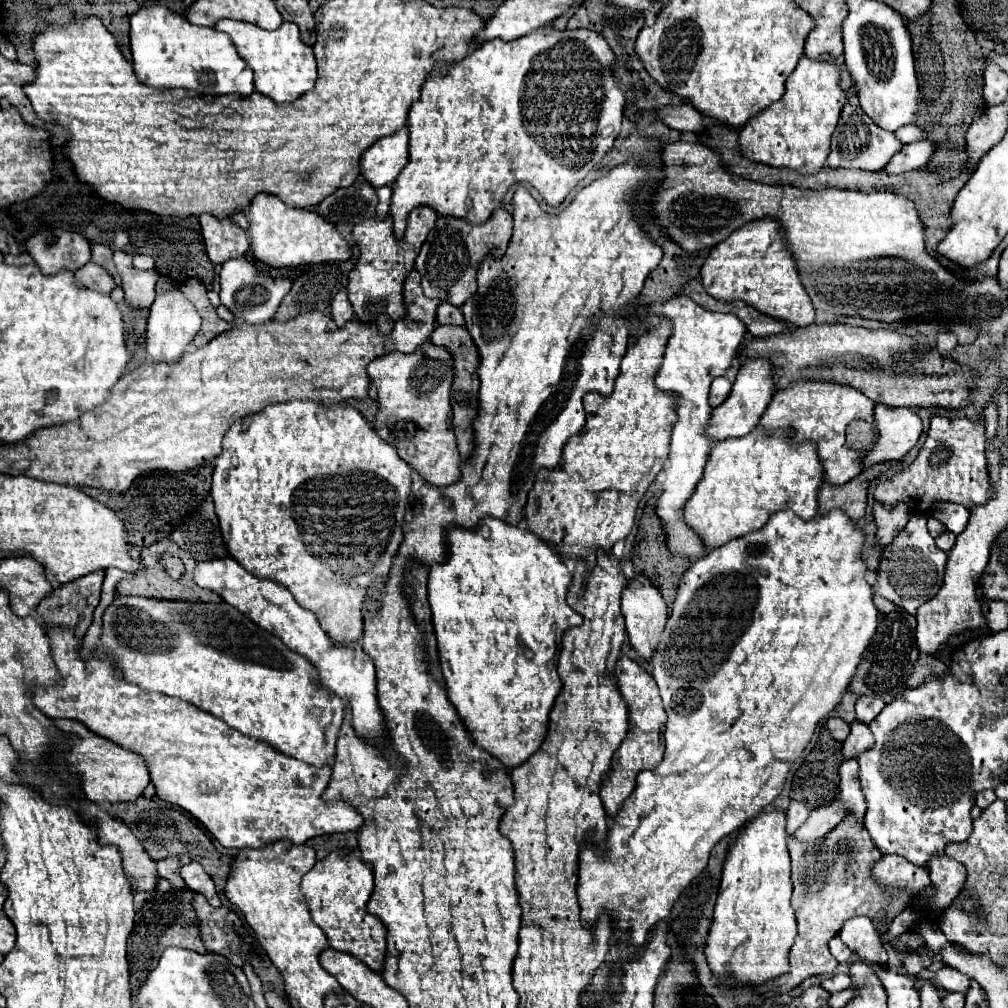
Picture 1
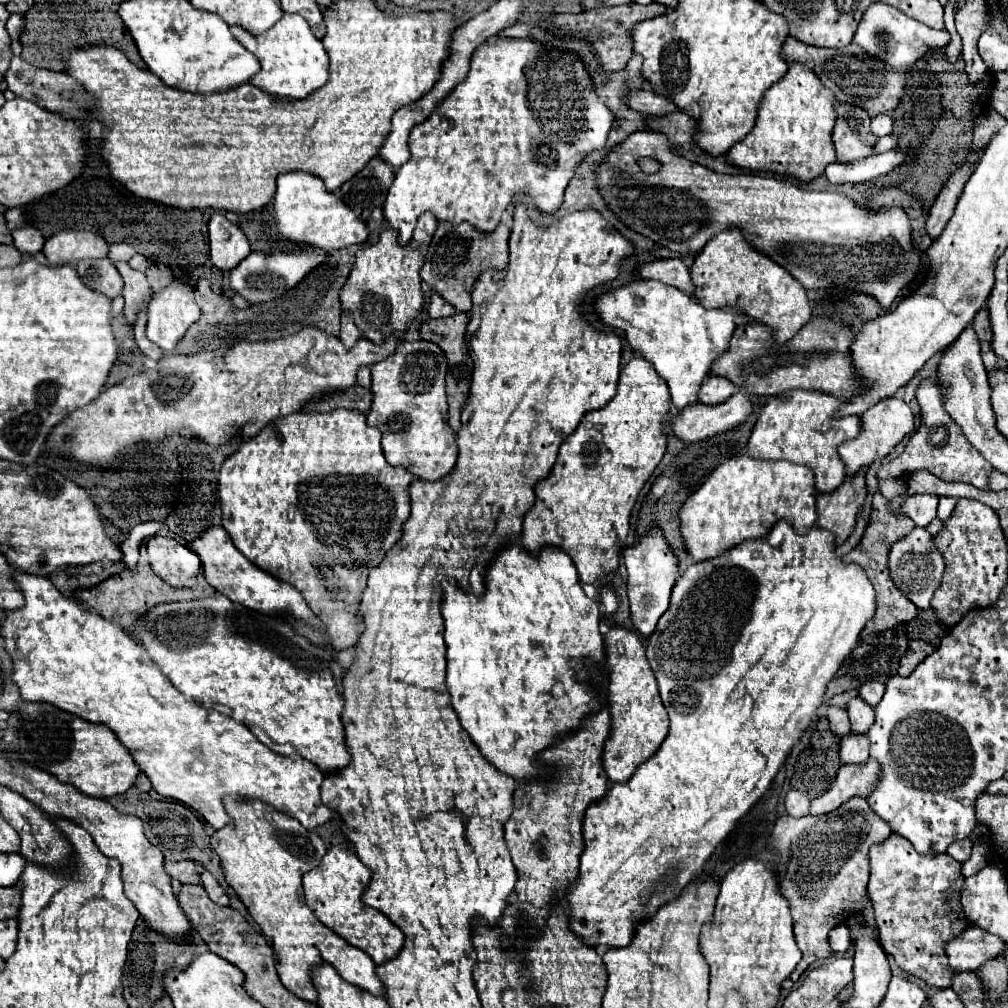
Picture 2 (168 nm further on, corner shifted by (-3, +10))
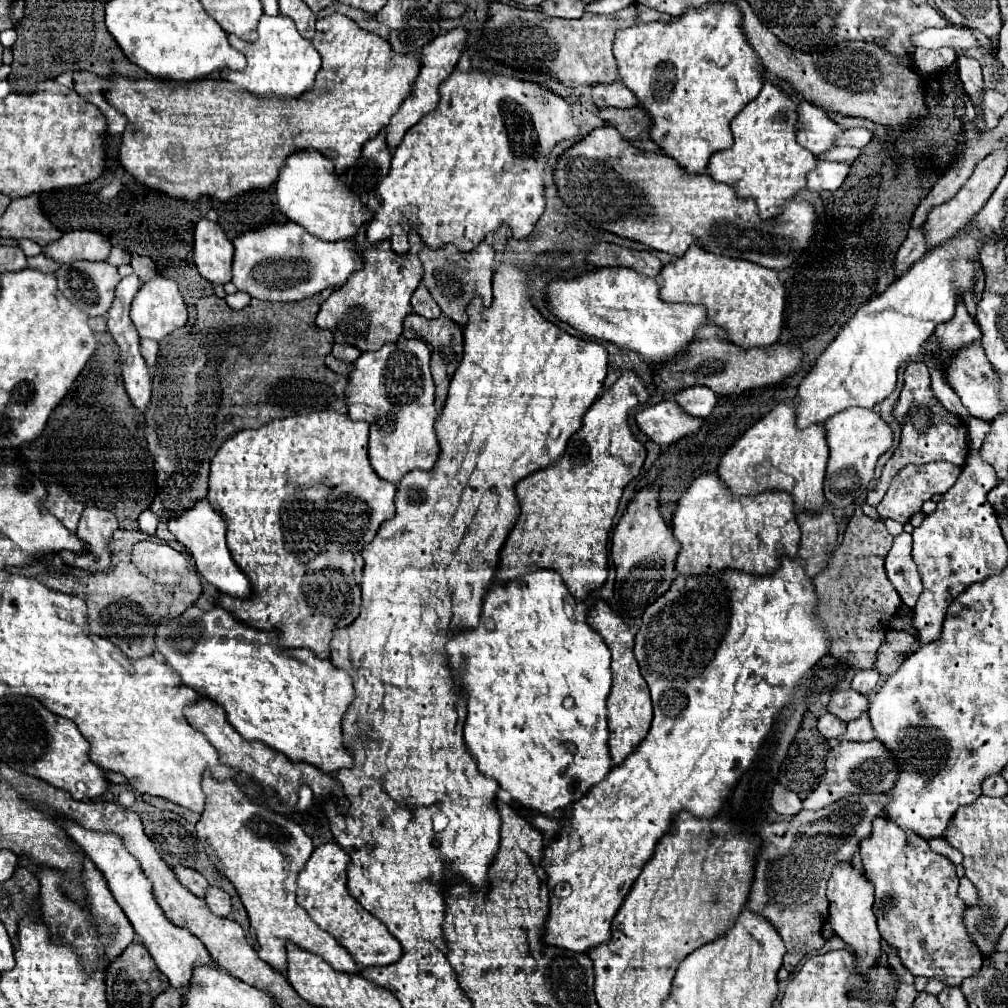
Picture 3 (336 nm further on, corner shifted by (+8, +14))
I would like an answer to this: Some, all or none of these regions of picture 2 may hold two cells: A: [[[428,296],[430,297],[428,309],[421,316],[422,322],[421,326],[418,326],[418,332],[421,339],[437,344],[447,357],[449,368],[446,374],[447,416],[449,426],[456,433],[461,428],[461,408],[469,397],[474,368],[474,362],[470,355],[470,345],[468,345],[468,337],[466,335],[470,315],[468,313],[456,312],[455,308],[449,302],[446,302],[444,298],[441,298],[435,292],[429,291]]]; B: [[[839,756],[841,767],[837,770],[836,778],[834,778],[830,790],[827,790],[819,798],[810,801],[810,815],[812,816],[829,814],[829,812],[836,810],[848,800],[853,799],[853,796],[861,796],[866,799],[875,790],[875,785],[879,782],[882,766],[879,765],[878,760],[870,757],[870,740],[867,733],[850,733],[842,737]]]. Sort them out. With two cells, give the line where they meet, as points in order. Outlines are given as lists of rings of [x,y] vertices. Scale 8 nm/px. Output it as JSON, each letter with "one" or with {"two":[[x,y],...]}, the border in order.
{"A":{"two":[[457,312],[440,318],[433,318],[425,314]]},"B":{"two":[[870,757],[863,762],[841,763]]}}

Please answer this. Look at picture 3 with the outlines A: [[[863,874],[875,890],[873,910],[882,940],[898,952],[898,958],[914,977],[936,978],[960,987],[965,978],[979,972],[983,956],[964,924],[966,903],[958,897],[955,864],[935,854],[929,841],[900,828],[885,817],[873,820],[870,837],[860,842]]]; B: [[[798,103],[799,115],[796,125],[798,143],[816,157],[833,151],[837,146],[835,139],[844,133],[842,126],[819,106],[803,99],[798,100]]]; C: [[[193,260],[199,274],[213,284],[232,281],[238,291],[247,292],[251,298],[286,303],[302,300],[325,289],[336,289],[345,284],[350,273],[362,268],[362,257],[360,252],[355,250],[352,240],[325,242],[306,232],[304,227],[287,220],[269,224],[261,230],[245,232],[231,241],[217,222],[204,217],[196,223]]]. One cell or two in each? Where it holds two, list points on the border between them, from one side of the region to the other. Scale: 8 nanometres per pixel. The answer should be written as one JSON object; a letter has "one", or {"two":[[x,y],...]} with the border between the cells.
{"A":"one","B":"one","C":{"two":[[233,241],[233,255],[230,268],[231,280]]}}

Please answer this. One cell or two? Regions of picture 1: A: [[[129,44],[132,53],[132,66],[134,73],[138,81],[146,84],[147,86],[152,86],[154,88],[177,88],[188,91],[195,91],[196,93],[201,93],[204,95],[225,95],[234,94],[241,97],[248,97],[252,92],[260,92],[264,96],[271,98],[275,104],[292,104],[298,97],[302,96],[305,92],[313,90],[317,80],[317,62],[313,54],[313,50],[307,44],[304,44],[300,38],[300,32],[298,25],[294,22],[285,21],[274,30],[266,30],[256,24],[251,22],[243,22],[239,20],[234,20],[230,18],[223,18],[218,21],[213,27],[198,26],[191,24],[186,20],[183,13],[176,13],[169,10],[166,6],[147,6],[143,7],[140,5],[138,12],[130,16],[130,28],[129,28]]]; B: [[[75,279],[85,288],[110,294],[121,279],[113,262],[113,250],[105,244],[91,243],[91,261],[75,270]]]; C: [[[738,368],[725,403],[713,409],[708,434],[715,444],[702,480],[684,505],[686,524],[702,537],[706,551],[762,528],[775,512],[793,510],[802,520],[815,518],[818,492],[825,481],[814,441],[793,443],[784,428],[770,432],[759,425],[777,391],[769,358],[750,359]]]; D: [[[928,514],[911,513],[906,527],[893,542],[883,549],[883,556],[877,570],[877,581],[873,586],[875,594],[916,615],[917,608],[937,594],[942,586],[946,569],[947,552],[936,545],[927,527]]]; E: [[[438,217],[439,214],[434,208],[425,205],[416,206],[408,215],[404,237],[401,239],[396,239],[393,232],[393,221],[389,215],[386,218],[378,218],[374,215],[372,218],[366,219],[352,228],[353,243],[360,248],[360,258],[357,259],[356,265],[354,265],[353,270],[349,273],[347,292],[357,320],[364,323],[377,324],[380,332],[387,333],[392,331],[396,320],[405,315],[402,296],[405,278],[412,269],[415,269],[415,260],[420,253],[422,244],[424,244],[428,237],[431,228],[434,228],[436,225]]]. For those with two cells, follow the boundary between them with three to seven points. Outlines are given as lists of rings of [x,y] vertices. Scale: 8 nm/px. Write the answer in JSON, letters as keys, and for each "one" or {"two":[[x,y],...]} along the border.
{"A":{"two":[[213,27],[224,32],[229,37],[237,53],[252,71],[255,91]]},"B":{"two":[[91,261],[103,266],[112,276],[115,284]]},"C":{"two":[[759,425],[756,425],[748,433],[741,436],[725,437],[715,441]]},"D":"one","E":"one"}

